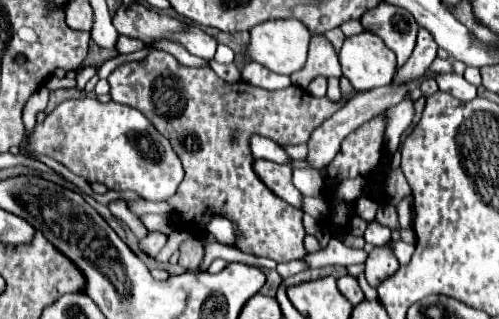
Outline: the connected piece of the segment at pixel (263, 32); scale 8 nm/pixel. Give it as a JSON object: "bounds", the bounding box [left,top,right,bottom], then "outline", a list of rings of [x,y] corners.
{"bounds":[242,19,310,75],"outline":[[[278,19],[278,21],[264,21],[262,25],[256,25],[250,29],[250,41],[248,49],[242,55],[244,63],[260,63],[266,69],[282,75],[292,75],[294,71],[300,71],[306,63],[306,53],[310,45],[310,31],[294,19]]]}

